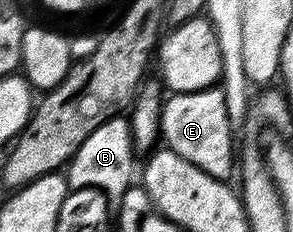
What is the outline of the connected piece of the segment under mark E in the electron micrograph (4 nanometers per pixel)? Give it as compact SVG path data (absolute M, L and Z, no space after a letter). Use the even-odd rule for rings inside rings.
M221 87L201 88L198 92L176 92L167 95L167 100L160 108L160 136L165 147L171 148L180 158L192 162L209 176L225 181L230 166L236 162L236 148L229 122L228 110L225 108L225 94Z

